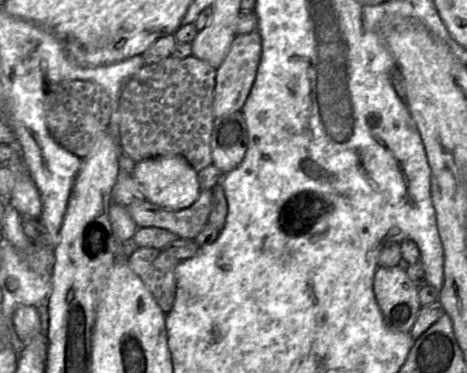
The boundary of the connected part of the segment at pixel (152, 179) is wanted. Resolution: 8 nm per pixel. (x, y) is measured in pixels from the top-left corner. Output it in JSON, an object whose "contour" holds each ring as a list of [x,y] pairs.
{"contour":[[[161,156],[141,161],[134,165],[131,175],[146,201],[169,211],[190,207],[201,192],[197,172],[182,156]]]}

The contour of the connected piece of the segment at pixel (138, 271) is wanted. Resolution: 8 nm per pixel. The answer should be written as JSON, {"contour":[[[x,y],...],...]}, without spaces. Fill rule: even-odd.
{"contour":[[[136,248],[128,258],[130,268],[145,284],[165,316],[175,301],[179,262],[166,250],[156,248]]]}

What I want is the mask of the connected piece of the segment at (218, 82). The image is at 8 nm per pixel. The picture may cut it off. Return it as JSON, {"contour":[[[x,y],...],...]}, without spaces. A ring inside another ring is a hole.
{"contour":[[[257,31],[236,35],[229,51],[216,68],[213,98],[214,119],[241,111],[254,83],[262,50],[261,36]]]}

